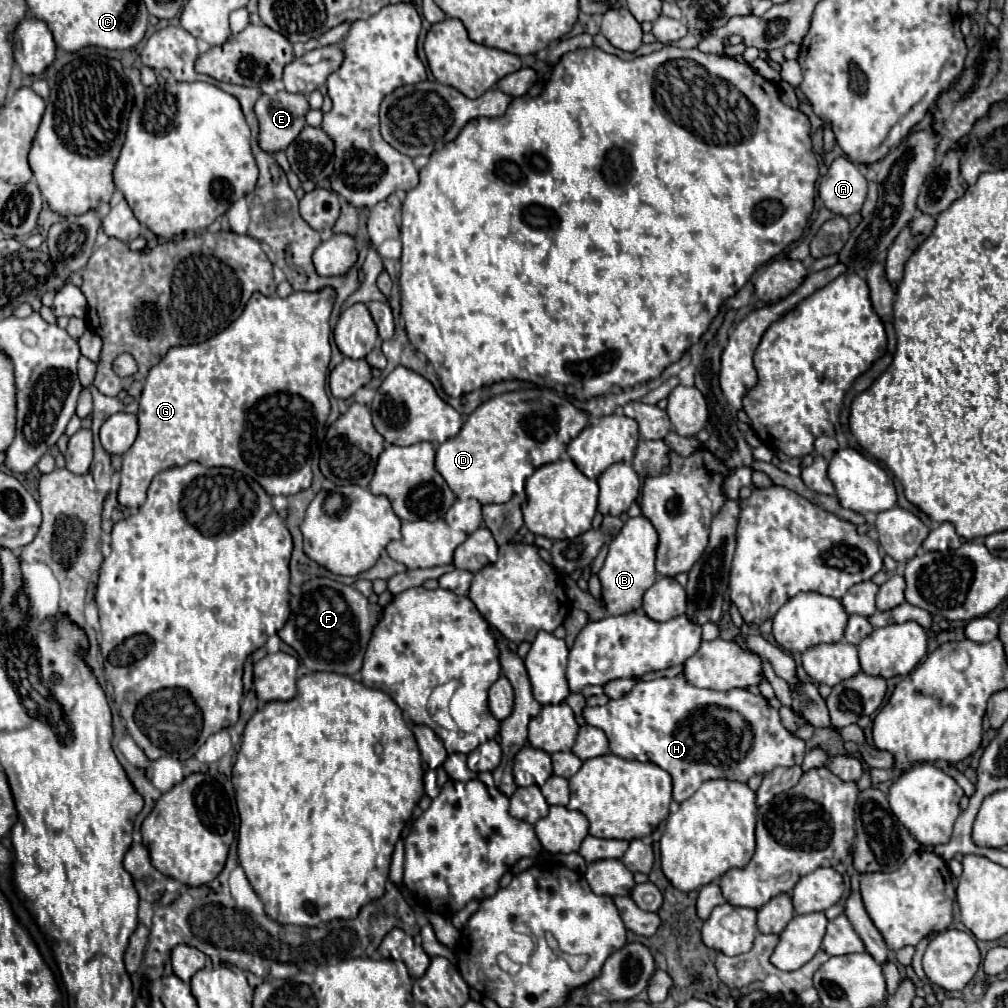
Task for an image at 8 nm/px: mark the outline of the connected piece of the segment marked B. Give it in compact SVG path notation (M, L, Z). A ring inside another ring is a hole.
M642 515L628 519L620 529L620 533L612 539L606 561L598 573L598 579L602 583L602 601L610 615L614 617L626 615L630 611L640 609L644 591L656 581L656 571L654 571L656 545L658 545L656 529Z

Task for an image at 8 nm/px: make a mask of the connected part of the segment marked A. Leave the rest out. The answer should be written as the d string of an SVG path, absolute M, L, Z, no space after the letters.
M838 157L822 177L818 195L832 215L850 217L860 211L866 199L866 189L868 183L860 169L852 161Z

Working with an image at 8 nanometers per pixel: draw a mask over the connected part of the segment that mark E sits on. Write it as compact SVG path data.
M278 91L274 95L262 95L256 103L256 117L260 121L260 149L266 153L276 153L284 151L302 131L306 125L304 117L308 113L308 101L304 95L298 93L288 93L288 91Z

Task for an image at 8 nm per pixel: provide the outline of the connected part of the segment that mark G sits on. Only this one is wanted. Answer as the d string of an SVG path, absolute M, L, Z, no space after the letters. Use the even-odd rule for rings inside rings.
M322 289L320 293L292 293L288 295L286 299L280 299L278 295L272 295L272 297L264 297L262 293L254 293L244 309L244 313L234 321L230 323L222 333L218 333L216 337L204 341L204 343L198 343L198 345L188 345L188 347L172 347L166 357L154 365L144 381L144 389L142 389L142 395L140 395L140 409L138 409L138 437L134 441L134 445L128 449L128 453L122 455L122 469L120 469L120 475L122 475L122 481L120 481L120 489L118 489L118 503L124 505L124 507L130 507L130 509L138 509L144 501L146 501L146 491L148 491L148 485L152 481L152 477L160 471L166 471L170 467L180 467L180 465L186 465L190 461L198 461L200 465L204 467L230 467L230 469L236 469L248 477L252 477L254 481L258 481L264 491L268 495L296 495L298 491L304 491L312 485L312 451L314 447L318 445L318 441L322 441L324 437L324 425L326 425L326 419L328 419L328 413L330 413L330 399L328 399L328 393L326 393L326 375L328 375L328 363L330 363L330 311L332 311L332 303L334 303L334 293L332 289ZM284 395L296 395L302 399L302 409L300 413L288 413L288 407L286 407L286 401L282 401ZM274 397L278 397L278 403L280 403L280 409L278 411L272 411L272 407L268 405L268 401L272 401ZM288 433L292 435L294 433L294 441L292 441L292 449L288 451L282 451L284 447L284 437L288 437Z

